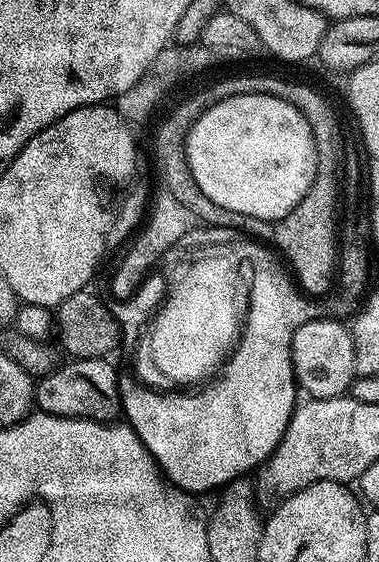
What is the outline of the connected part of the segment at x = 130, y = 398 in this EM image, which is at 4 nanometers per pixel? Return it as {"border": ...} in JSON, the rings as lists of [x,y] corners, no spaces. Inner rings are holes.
{"border":[[[262,249],[252,257],[254,278],[251,281],[249,310],[241,338],[225,362],[226,378],[223,381],[216,382],[211,389],[195,392],[197,401],[186,401],[190,395],[186,391],[159,391],[134,379],[119,380],[118,390],[125,420],[134,428],[146,450],[154,456],[166,480],[185,493],[199,495],[209,489],[218,491],[231,481],[245,478],[249,469],[250,472],[257,470],[280,443],[295,411],[294,396],[299,395],[300,389],[294,375],[292,339],[296,331],[309,322],[306,319],[306,305],[311,298],[307,296],[302,301],[296,301],[292,287],[288,287],[291,278],[283,262],[271,253]]]}

